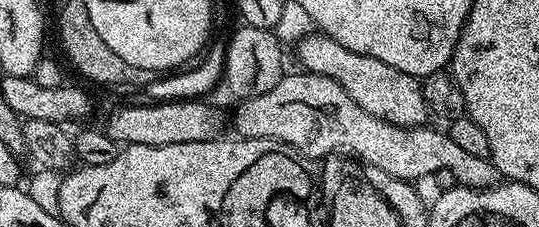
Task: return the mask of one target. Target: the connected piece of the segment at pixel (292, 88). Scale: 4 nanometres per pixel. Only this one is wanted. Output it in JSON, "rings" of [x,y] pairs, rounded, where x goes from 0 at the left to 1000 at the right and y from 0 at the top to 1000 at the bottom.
{"rings":[[[549,313],[549,335],[529,326],[492,414],[477,414],[469,432],[449,445],[436,493],[436,564],[445,604],[455,617],[512,617],[523,634],[544,643],[557,678],[571,696],[605,696],[627,687],[683,722],[699,749],[714,749],[718,775],[757,802],[774,797],[790,771],[807,762],[816,744],[840,749],[850,824],[855,828],[917,828],[928,806],[929,780],[922,731],[907,696],[891,696],[853,661],[840,626],[840,608],[827,577],[813,581],[801,555],[776,564],[746,564],[729,555],[707,520],[692,520],[692,502],[677,502],[625,361],[609,335],[590,335],[579,317]]]}

